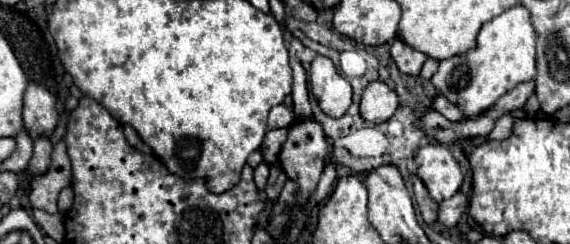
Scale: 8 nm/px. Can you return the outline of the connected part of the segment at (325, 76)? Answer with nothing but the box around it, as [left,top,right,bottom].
[310,55,352,117]

